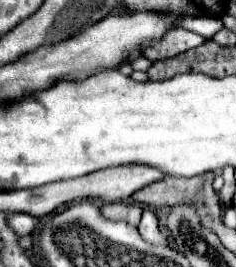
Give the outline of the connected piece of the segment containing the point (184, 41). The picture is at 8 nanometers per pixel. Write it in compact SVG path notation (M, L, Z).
M171 29L165 33L165 37L155 43L153 47L145 49L145 57L151 61L161 61L161 59L169 59L173 55L179 55L183 51L195 49L199 45L205 43L205 37L187 31L187 29Z

